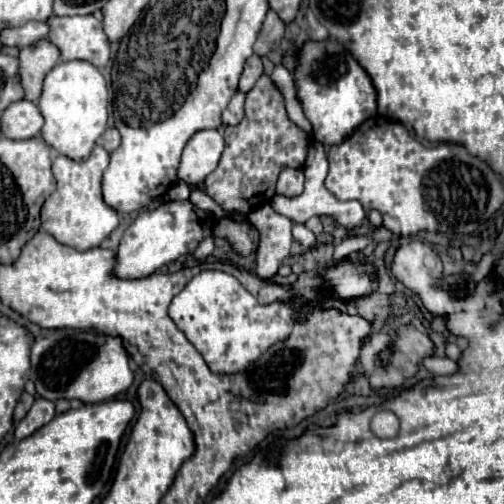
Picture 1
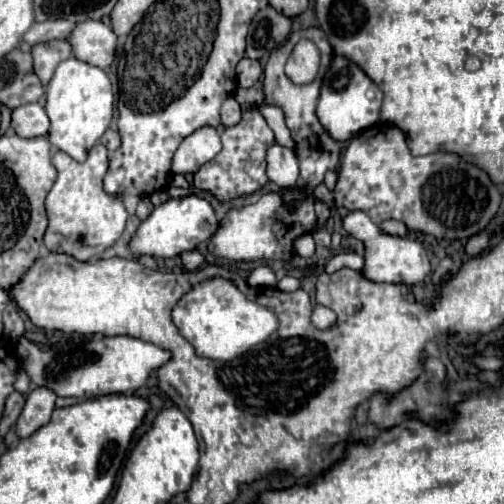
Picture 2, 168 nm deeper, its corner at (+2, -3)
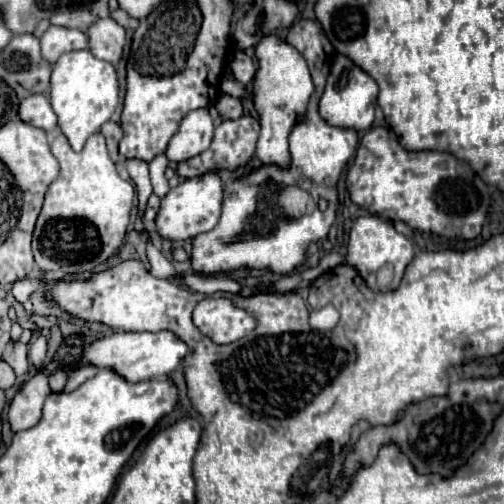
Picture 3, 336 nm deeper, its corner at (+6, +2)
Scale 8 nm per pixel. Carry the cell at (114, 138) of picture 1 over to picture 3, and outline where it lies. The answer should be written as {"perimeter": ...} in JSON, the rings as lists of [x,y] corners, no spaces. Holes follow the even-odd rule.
{"perimeter":[[[105,122],[105,124],[101,126],[101,134],[103,134],[105,140],[107,140],[107,148],[109,148],[109,152],[111,152],[111,160],[117,162],[117,160],[119,160],[117,144],[119,144],[119,140],[123,138],[123,130],[121,130],[121,126],[115,124],[115,122]]]}

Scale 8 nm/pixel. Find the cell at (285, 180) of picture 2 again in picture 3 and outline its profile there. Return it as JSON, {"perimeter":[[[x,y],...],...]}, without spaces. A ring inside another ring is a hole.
{"perimeter":[[[265,36],[265,40],[257,44],[257,58],[259,58],[259,70],[255,74],[255,90],[253,90],[253,102],[259,110],[259,120],[261,120],[257,158],[263,164],[289,168],[291,156],[289,156],[287,136],[297,116],[303,114],[307,108],[309,96],[313,92],[313,82],[305,58],[295,48],[289,48],[289,44],[285,44],[277,36]]]}

